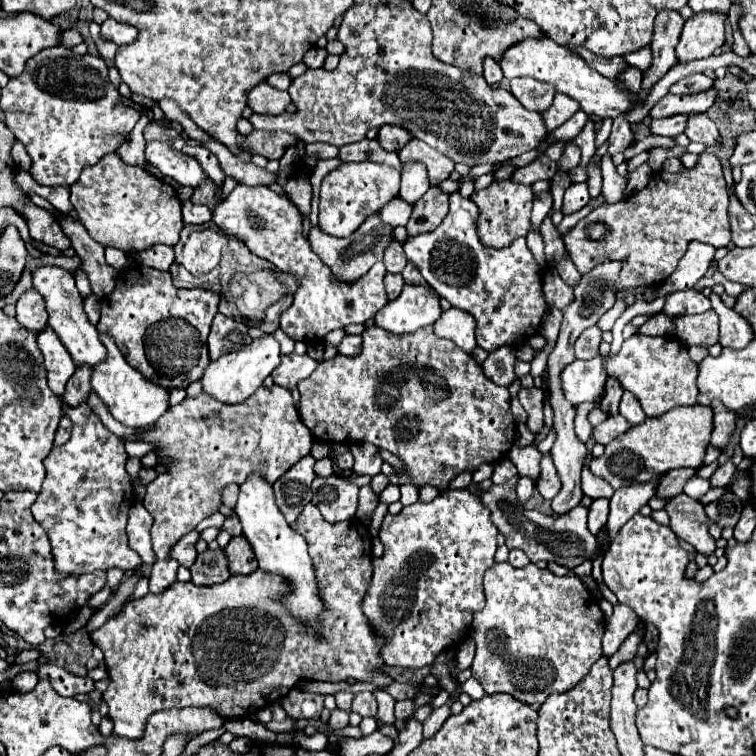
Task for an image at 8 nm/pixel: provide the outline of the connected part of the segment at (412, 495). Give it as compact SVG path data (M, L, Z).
M402 485L400 491L402 491L402 497L400 497L400 503L402 505L410 505L410 503L416 503L418 501L418 487Z

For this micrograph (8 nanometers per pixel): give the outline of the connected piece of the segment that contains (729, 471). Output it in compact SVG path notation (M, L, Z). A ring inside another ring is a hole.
M728 461L716 469L716 473L710 477L710 485L712 487L724 487L730 483L732 475L734 475L734 465Z

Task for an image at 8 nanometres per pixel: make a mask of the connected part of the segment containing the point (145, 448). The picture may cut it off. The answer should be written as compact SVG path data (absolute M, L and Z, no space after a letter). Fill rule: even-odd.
M133 441L125 443L125 449L130 457L141 458L148 452L153 450L154 445L152 443L144 441Z

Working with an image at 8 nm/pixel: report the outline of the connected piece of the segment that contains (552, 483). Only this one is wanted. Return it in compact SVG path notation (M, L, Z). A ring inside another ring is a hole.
M544 455L542 457L542 473L540 473L540 481L538 481L538 491L542 493L544 499L552 499L558 495L558 491L562 489L562 483L560 483L560 477L554 469L554 463L552 463L552 457L550 455Z

